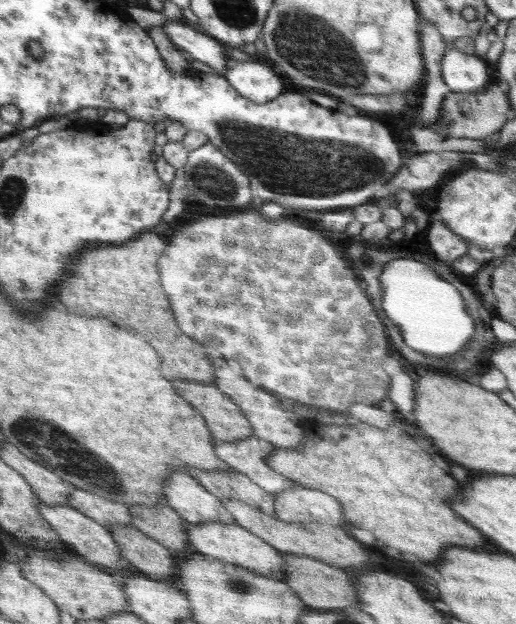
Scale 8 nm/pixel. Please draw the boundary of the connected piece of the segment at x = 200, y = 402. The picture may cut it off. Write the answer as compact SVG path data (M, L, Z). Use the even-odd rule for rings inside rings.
M174 381L172 383L182 399L186 399L206 422L210 433L218 441L234 443L254 435L250 420L225 393L215 385L200 385Z

